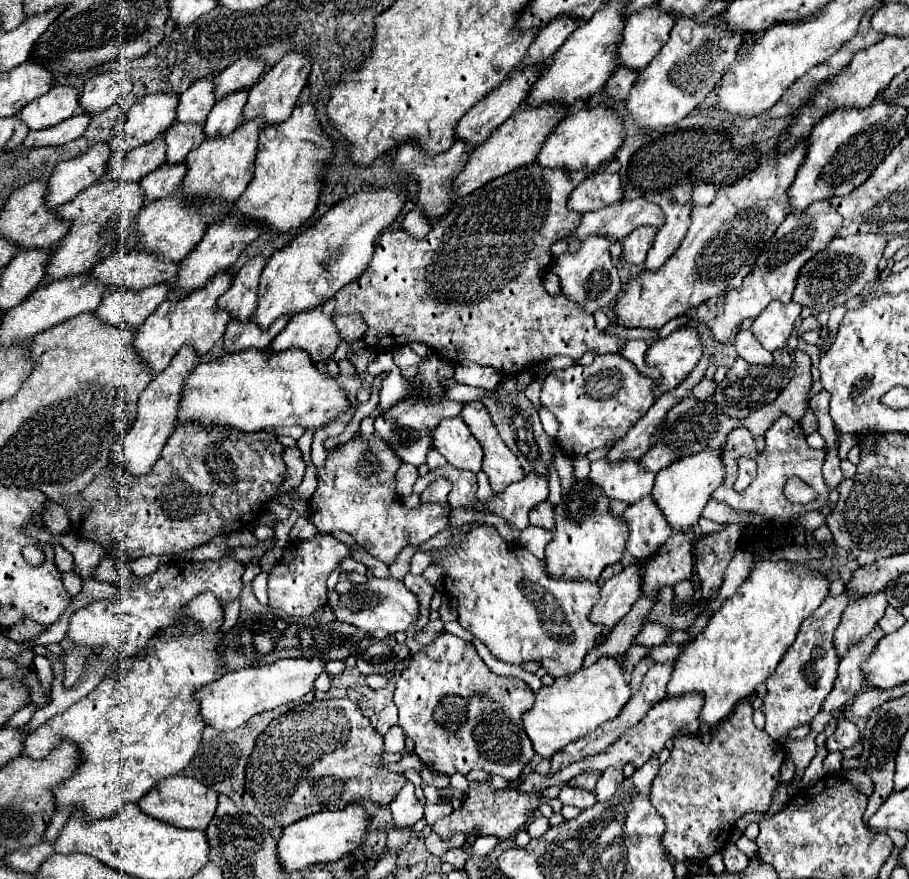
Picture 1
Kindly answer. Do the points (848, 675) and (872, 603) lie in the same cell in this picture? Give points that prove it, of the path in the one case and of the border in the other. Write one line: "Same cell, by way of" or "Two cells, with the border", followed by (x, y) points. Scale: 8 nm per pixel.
Two cells, with the border (840, 657), (843, 657), (843, 654), (852, 645), (863, 640), (878, 625)

